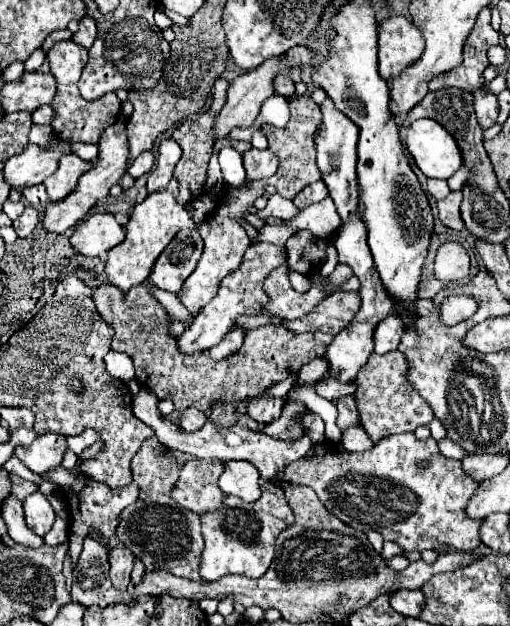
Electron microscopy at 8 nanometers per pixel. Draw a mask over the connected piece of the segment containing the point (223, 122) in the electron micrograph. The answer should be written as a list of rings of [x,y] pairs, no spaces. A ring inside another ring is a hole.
[[[298,45],[298,47],[292,47],[286,55],[278,57],[278,59],[264,61],[260,67],[256,67],[256,69],[252,69],[252,71],[248,71],[248,73],[238,75],[238,77],[230,83],[230,87],[228,87],[228,97],[226,97],[224,109],[222,109],[220,115],[216,117],[216,125],[214,125],[214,135],[216,135],[216,139],[228,137],[230,129],[236,127],[236,125],[250,125],[250,123],[254,123],[254,119],[256,119],[256,115],[258,115],[258,111],[260,111],[260,105],[274,93],[274,87],[272,87],[274,77],[276,77],[284,67],[296,67],[296,65],[300,65],[300,63],[308,63],[310,59],[314,59],[314,55],[316,55],[314,51],[310,51],[310,49],[302,47],[302,45]]]

